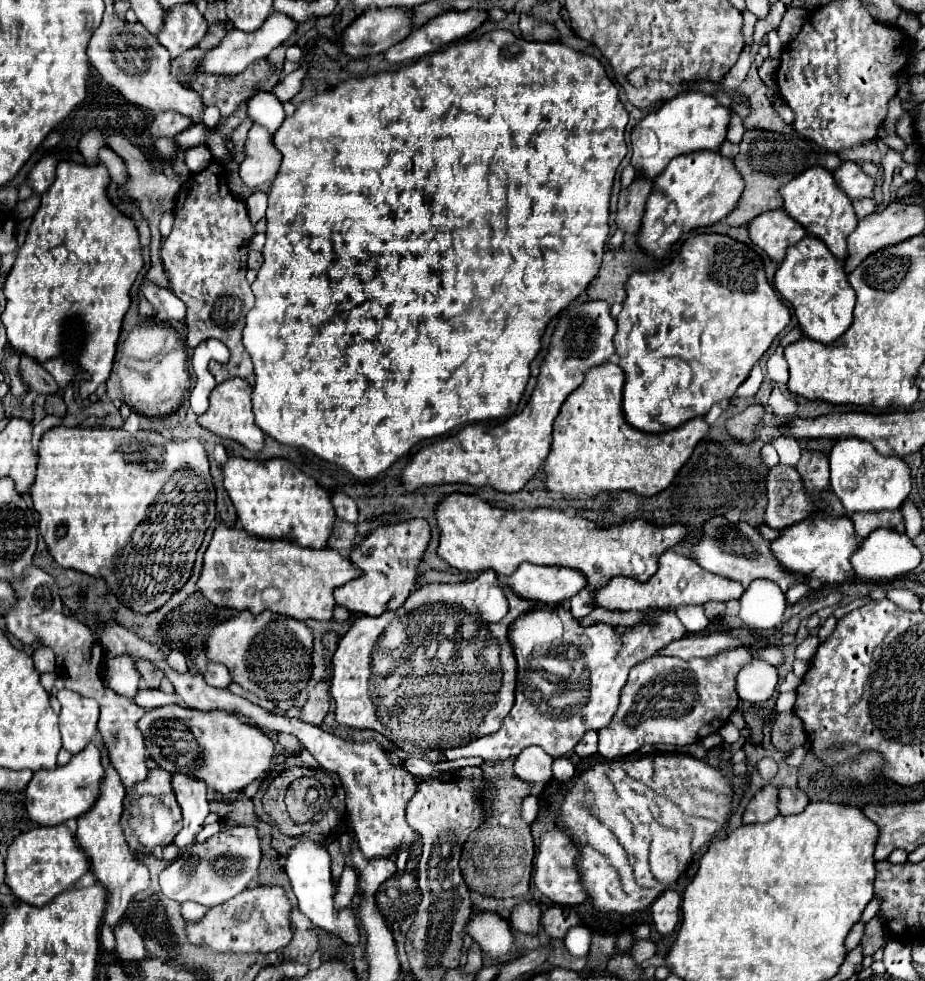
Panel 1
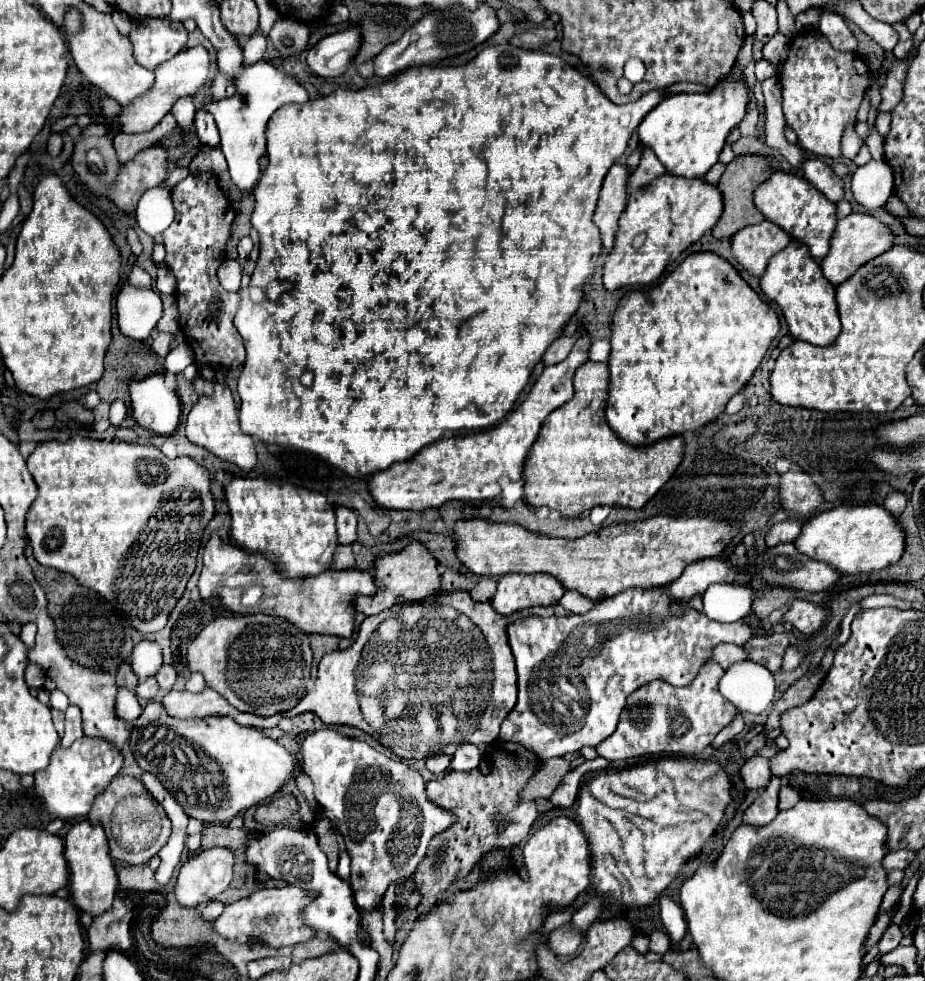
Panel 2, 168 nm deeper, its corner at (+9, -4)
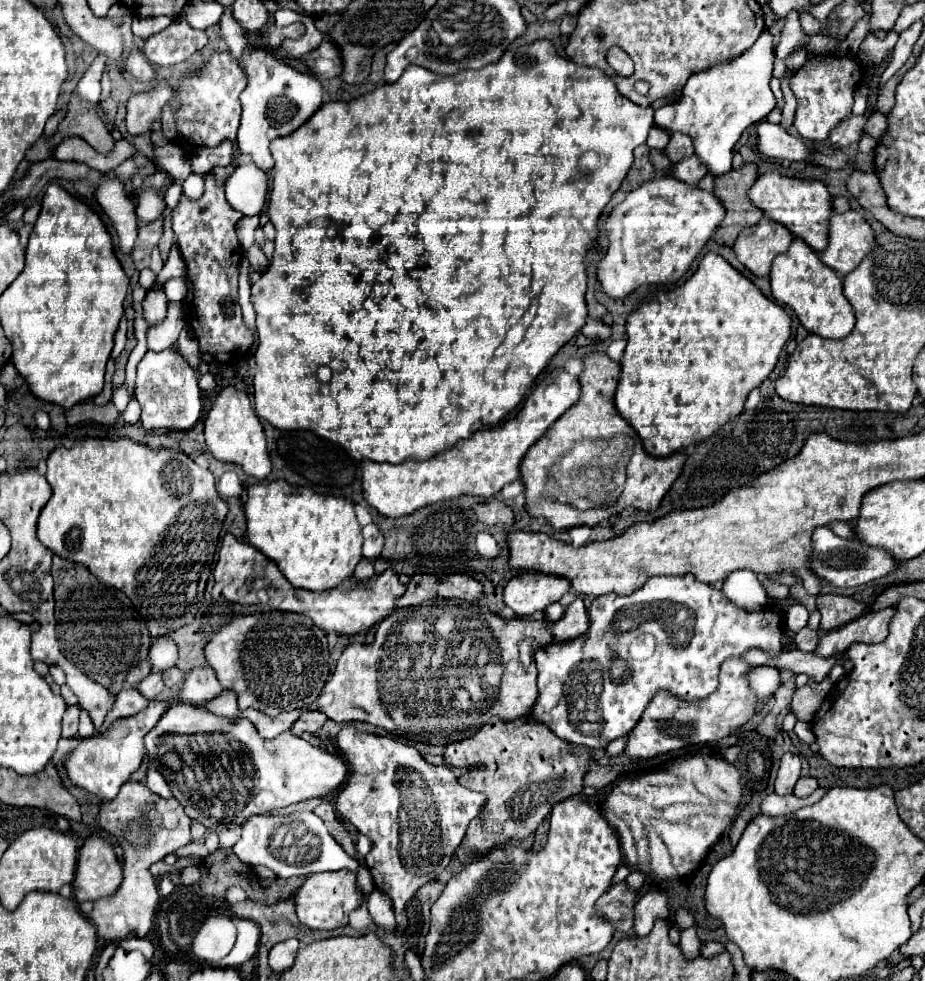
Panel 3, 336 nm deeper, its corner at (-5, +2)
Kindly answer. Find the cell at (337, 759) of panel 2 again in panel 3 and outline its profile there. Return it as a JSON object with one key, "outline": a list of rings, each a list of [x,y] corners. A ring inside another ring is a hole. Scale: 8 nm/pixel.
{"outline":[[[345,726],[335,738],[335,748],[339,756],[345,758],[345,764],[349,768],[347,782],[335,794],[335,808],[361,834],[373,840],[373,848],[365,856],[365,866],[373,876],[375,888],[391,898],[393,910],[399,918],[399,930],[403,930],[405,916],[401,914],[405,910],[405,904],[421,886],[433,882],[447,868],[451,856],[461,844],[461,838],[465,836],[469,822],[477,816],[487,798],[479,792],[463,788],[449,766],[429,764],[415,750],[415,746],[397,742],[387,736],[375,736]]]}

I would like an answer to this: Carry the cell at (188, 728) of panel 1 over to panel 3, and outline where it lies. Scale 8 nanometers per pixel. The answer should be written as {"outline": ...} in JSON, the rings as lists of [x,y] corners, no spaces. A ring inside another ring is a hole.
{"outline":[[[179,702],[171,704],[171,708],[161,716],[159,724],[155,724],[155,728],[151,728],[151,732],[145,736],[145,748],[147,758],[165,776],[173,796],[181,802],[191,820],[199,820],[207,828],[215,828],[217,824],[241,826],[255,814],[271,814],[279,808],[309,798],[323,798],[335,792],[347,776],[347,766],[339,756],[329,754],[323,748],[311,746],[309,742],[291,732],[283,732],[273,740],[263,740],[257,734],[255,726],[245,718],[237,722],[225,722],[211,714],[205,706],[199,708],[193,704]],[[225,740],[235,740],[241,746],[223,746]],[[247,766],[251,766],[253,778],[247,776]]]}

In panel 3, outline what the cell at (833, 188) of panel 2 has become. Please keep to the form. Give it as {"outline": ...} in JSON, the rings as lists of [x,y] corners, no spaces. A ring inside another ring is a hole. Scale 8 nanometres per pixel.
{"outline":[[[761,122],[757,128],[757,150],[767,158],[787,158],[797,162],[807,162],[813,156],[801,138],[791,136],[779,124],[771,122]]]}

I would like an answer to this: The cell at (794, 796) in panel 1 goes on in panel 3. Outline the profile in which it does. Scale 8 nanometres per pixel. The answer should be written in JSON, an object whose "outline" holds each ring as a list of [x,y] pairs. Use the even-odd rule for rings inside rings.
{"outline":[[[807,776],[807,778],[799,778],[797,784],[795,784],[793,794],[795,794],[797,798],[807,798],[807,796],[811,796],[817,788],[819,788],[819,784],[817,784],[815,778],[811,778],[811,776]]]}

